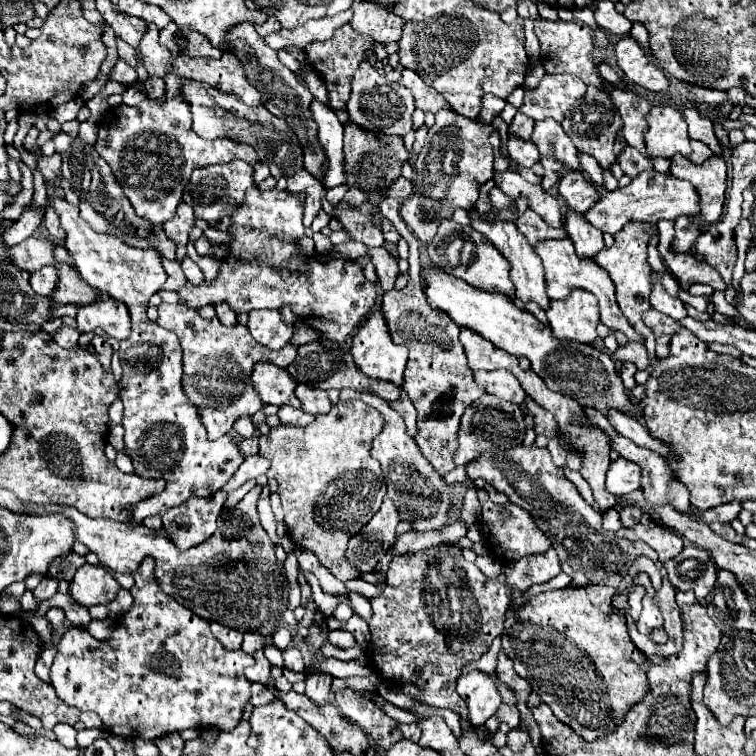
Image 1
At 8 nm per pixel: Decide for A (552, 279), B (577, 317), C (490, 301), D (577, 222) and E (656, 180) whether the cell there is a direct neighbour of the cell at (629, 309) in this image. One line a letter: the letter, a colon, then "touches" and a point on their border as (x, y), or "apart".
A: touches (616, 300)
B: apart
C: apart
D: touches (597, 253)
E: touches (635, 221)

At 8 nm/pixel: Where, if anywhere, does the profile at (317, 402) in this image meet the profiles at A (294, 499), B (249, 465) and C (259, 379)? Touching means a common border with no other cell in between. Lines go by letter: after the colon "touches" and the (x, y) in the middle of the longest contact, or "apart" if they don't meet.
A: touches (326, 412)
B: apart
C: touches (297, 396)

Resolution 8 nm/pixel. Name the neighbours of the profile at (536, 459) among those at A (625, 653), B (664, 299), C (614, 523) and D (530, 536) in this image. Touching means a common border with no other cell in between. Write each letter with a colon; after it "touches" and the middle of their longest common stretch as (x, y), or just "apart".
A: touches (602, 584)
B: apart
C: touches (603, 526)
D: touches (534, 521)

